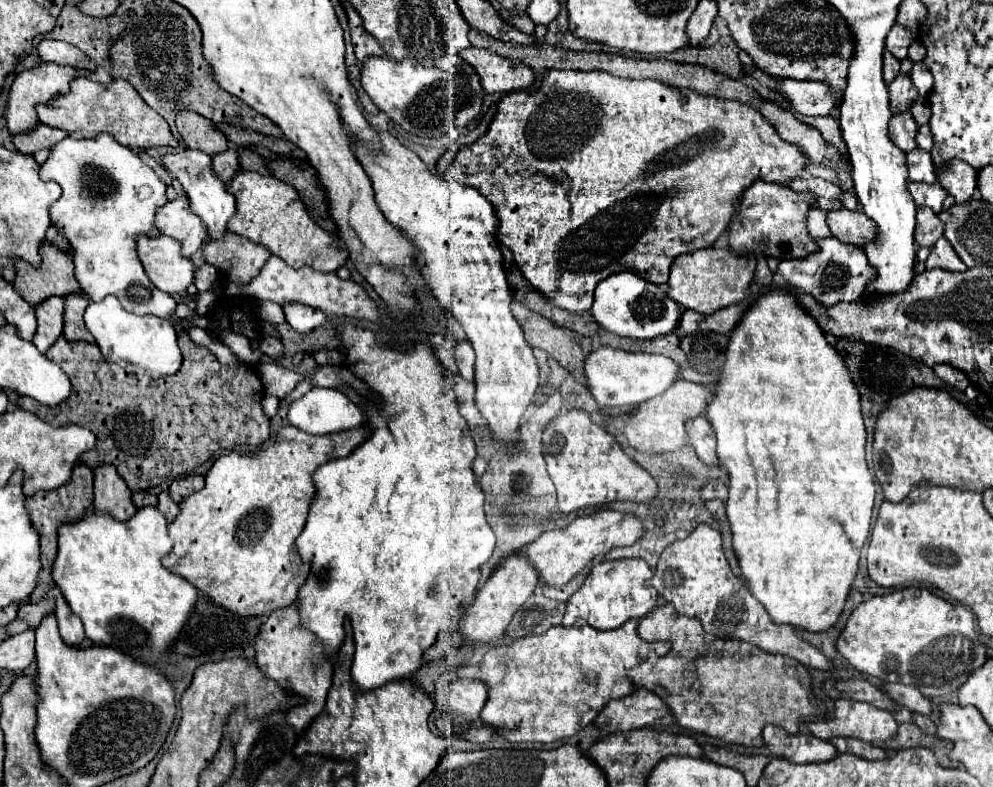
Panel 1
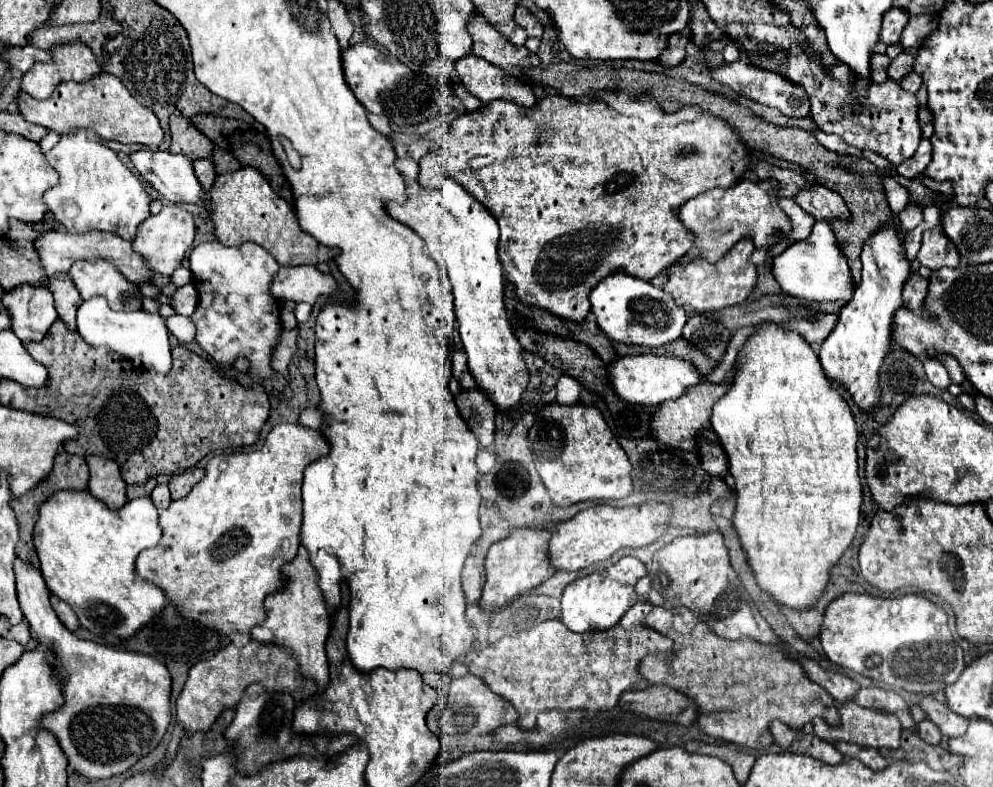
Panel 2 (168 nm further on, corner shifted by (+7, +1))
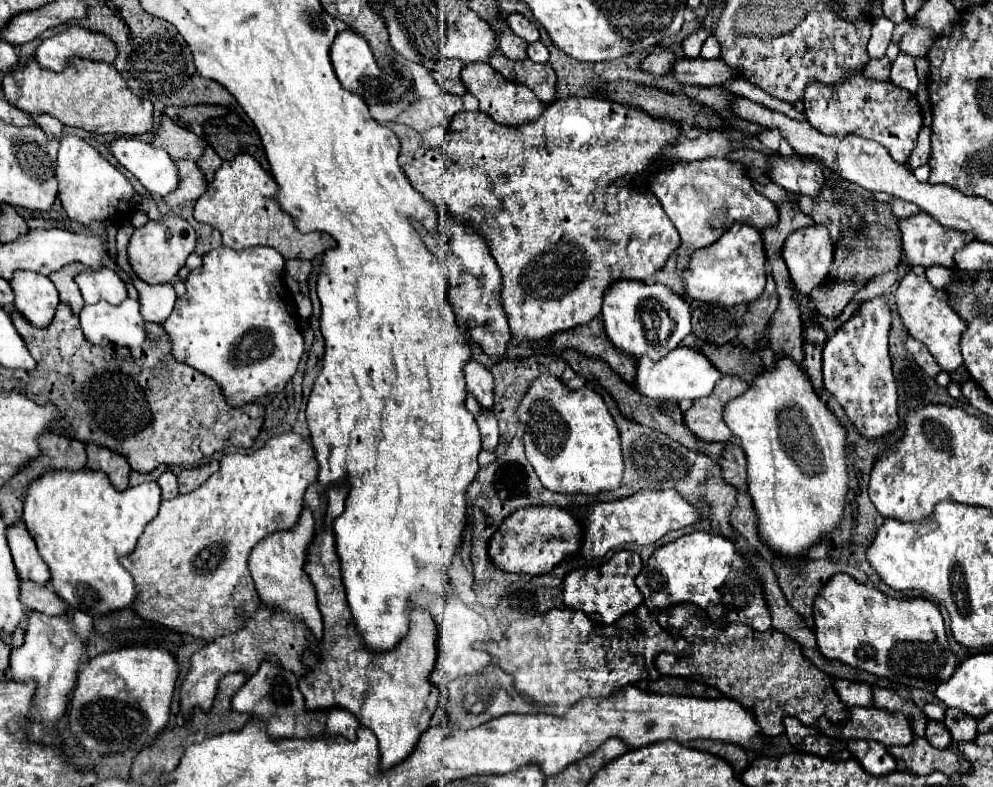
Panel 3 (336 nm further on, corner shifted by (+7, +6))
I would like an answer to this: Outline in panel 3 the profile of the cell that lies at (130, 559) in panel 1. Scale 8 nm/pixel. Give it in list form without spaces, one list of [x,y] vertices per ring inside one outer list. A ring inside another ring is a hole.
[[[86,467],[78,471],[52,469],[28,485],[22,519],[50,567],[56,593],[70,607],[96,617],[134,603],[134,581],[120,565],[120,557],[134,551],[138,537],[146,523],[156,517],[158,507],[160,485],[156,481],[118,491],[102,471]]]

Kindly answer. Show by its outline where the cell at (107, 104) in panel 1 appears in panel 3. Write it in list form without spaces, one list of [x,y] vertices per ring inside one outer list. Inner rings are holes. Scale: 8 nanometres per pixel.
[[[32,57],[24,67],[4,75],[2,89],[6,99],[26,113],[46,113],[60,123],[80,127],[90,133],[142,135],[152,129],[152,103],[136,97],[114,65],[90,59],[70,59],[60,73],[42,69]]]

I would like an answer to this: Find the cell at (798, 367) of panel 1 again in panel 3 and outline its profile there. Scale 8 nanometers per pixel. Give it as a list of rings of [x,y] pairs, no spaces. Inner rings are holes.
[[[780,361],[780,365],[774,363],[772,369],[768,369],[764,377],[758,377],[744,395],[726,405],[724,421],[740,441],[748,459],[748,493],[758,515],[760,539],[770,551],[786,559],[798,559],[814,547],[824,533],[832,531],[842,521],[844,493],[848,491],[844,427],[828,411],[826,403],[816,397],[812,383],[794,361]]]

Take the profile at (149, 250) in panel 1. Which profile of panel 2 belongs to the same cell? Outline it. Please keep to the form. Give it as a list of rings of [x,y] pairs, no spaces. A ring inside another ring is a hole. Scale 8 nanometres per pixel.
[[[92,230],[86,234],[68,234],[68,232],[44,232],[40,236],[40,242],[36,242],[36,246],[40,246],[40,260],[42,266],[46,270],[46,274],[54,276],[58,272],[68,272],[72,262],[76,260],[98,260],[98,258],[108,258],[116,264],[116,268],[122,270],[122,274],[134,282],[134,284],[144,284],[148,282],[156,272],[148,268],[144,256],[140,256],[138,252],[134,252],[132,242],[120,238],[118,234],[112,232],[102,232],[102,230]]]

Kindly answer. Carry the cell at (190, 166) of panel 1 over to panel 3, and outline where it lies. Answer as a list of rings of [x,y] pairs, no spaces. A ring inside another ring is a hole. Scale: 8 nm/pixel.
[[[118,137],[110,145],[116,161],[128,169],[154,197],[166,197],[178,185],[174,161],[150,143],[134,137]]]

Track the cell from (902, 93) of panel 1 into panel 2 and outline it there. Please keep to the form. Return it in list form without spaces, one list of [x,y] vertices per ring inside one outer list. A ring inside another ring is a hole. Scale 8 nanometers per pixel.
[[[902,52],[902,54],[898,54],[898,58],[892,60],[892,64],[888,68],[888,78],[894,82],[900,82],[904,76],[908,76],[912,72],[912,66],[914,66],[914,56],[908,52]]]

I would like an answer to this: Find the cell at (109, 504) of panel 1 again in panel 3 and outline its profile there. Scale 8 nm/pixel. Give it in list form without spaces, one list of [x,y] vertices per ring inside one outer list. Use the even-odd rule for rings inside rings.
[[[94,443],[86,445],[86,453],[88,453],[88,463],[86,463],[88,469],[104,471],[110,477],[112,485],[116,485],[116,489],[120,489],[120,491],[124,491],[128,487],[130,465],[122,455],[110,451],[106,447],[98,447]]]

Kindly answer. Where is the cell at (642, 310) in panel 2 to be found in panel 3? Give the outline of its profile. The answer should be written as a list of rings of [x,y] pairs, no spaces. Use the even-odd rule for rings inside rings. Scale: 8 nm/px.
[[[618,281],[604,295],[602,315],[604,315],[606,335],[614,343],[616,349],[620,349],[628,355],[634,355],[634,357],[648,355],[652,361],[666,357],[690,333],[690,305],[688,305],[688,301],[682,299],[680,295],[672,293],[664,285],[644,285],[640,281]]]

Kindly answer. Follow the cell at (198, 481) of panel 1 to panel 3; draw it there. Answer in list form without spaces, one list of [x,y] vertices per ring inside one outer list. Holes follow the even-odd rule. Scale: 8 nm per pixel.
[[[212,461],[208,465],[200,465],[200,467],[194,467],[194,469],[184,469],[180,475],[178,475],[178,483],[180,483],[180,493],[190,493],[194,489],[198,489],[212,473],[218,471],[218,461]]]

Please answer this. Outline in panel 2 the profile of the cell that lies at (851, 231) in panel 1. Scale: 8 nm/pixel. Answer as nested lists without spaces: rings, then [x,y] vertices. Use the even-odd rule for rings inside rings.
[[[812,186],[810,190],[796,194],[794,200],[802,206],[802,210],[806,210],[816,220],[824,220],[824,222],[844,220],[844,222],[848,222],[852,218],[848,214],[848,208],[846,208],[844,200],[840,198],[840,194],[836,194],[824,186]]]

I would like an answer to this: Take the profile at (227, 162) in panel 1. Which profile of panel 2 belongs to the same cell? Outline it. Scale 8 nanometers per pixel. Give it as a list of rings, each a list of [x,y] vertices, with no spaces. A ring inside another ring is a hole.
[[[204,158],[204,160],[194,160],[194,170],[196,170],[196,176],[200,180],[200,184],[204,186],[204,190],[208,192],[214,184],[214,178],[216,178],[216,170],[214,170],[214,164],[210,158]]]

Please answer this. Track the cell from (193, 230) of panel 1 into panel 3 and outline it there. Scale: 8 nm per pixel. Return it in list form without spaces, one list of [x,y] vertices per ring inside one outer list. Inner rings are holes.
[[[170,213],[164,221],[148,221],[144,227],[134,229],[128,243],[128,263],[132,271],[146,283],[170,283],[178,271],[184,267],[186,257],[196,247],[196,233],[188,221]]]

